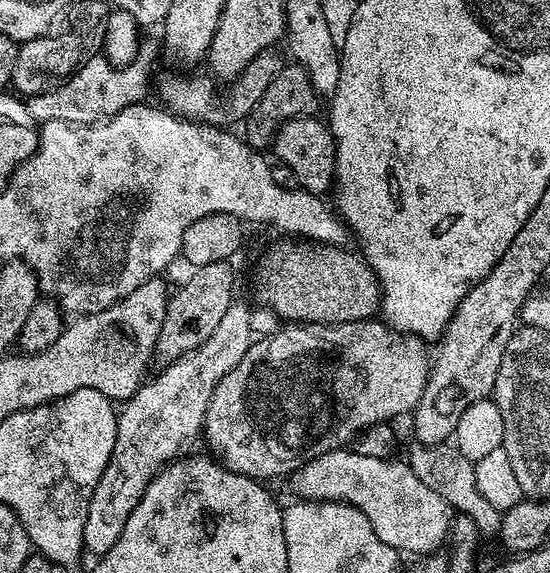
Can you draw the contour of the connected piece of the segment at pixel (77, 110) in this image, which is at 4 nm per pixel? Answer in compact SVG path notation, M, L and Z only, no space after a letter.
M146 38L141 41L135 60L122 67L113 65L102 54L91 55L60 86L39 96L29 97L25 106L36 122L59 120L69 124L97 124L100 120L108 120L120 110L147 99L146 83L150 80L150 63L157 58L158 52L160 56L159 41Z

